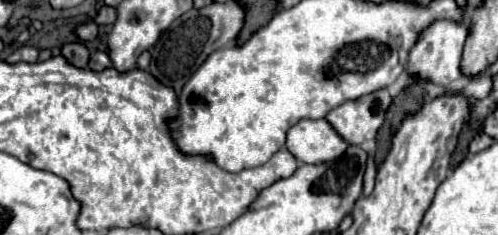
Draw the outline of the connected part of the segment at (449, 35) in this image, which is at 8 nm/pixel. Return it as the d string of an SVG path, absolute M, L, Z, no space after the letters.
M437 20L433 22L421 36L419 42L411 48L409 52L409 62L405 72L409 74L411 82L433 82L433 84L441 84L443 88L455 88L461 86L464 81L468 81L468 77L461 74L461 52L463 52L463 42L467 38L467 24L459 24L459 22L449 22L449 20Z

